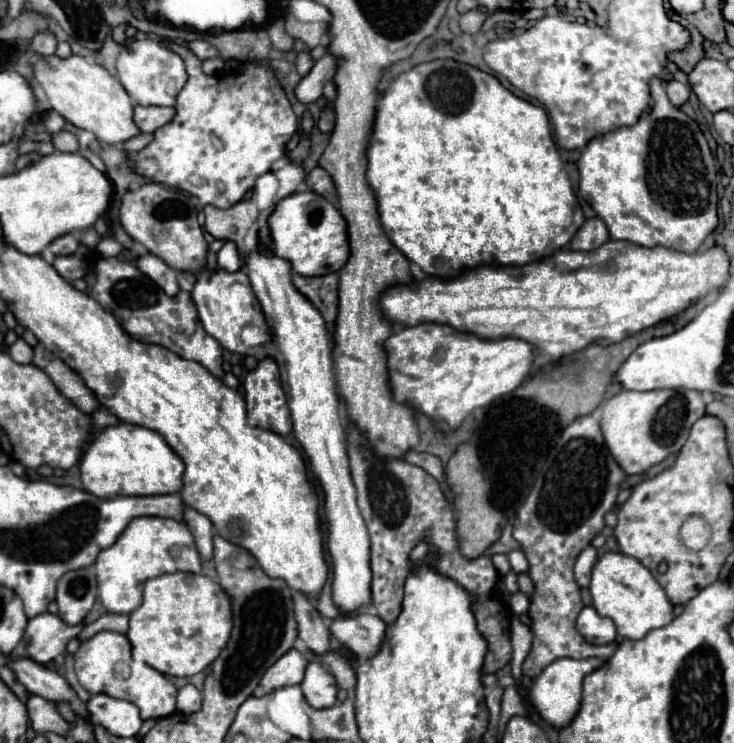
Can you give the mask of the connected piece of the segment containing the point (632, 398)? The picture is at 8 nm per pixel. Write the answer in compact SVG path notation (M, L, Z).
M622 390L606 400L602 408L602 434L610 454L628 476L644 474L650 466L660 464L668 454L684 446L692 424L706 414L704 408L702 396L696 390Z

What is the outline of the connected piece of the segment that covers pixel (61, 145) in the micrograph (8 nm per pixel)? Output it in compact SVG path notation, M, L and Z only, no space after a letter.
M60 130L56 134L52 134L52 144L58 152L78 152L80 144L78 144L78 138L66 130Z

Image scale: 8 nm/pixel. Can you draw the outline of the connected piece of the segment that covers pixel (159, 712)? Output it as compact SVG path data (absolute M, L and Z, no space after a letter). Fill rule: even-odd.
M98 632L74 654L74 670L80 680L80 684L90 694L108 694L112 698L128 700L138 706L140 718L166 718L176 710L176 686L158 670L150 668L144 662L136 662L132 658L132 646L130 640L124 634L118 632Z

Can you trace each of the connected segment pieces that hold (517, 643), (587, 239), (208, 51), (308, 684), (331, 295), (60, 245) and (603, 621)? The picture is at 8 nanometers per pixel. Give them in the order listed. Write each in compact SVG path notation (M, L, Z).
M514 616L512 620L512 648L514 648L514 654L512 654L512 676L520 682L522 678L522 662L526 660L528 652L530 652L530 644L532 644L532 632L526 624L522 624L518 620L518 616Z
M588 218L578 232L572 236L572 240L568 242L570 250L594 250L598 246L602 246L604 242L608 242L608 228L604 226L604 222L600 218Z
M192 40L192 42L186 42L186 48L192 50L200 60L218 56L218 50L216 50L212 44L208 44L206 40Z
M312 660L306 668L306 676L302 680L302 692L312 708L330 708L336 704L336 680L328 674L320 662Z
M300 274L292 276L294 286L320 310L324 316L328 330L334 330L334 320L338 314L338 276L318 276L318 278L306 278Z
M64 234L64 236L56 238L48 248L54 256L70 256L78 248L78 236L76 234Z
M592 606L582 608L582 612L578 614L576 620L576 628L580 630L580 634L584 636L586 642L590 644L608 644L614 642L616 638L616 626L610 618L602 618L596 614L596 610L592 610Z

